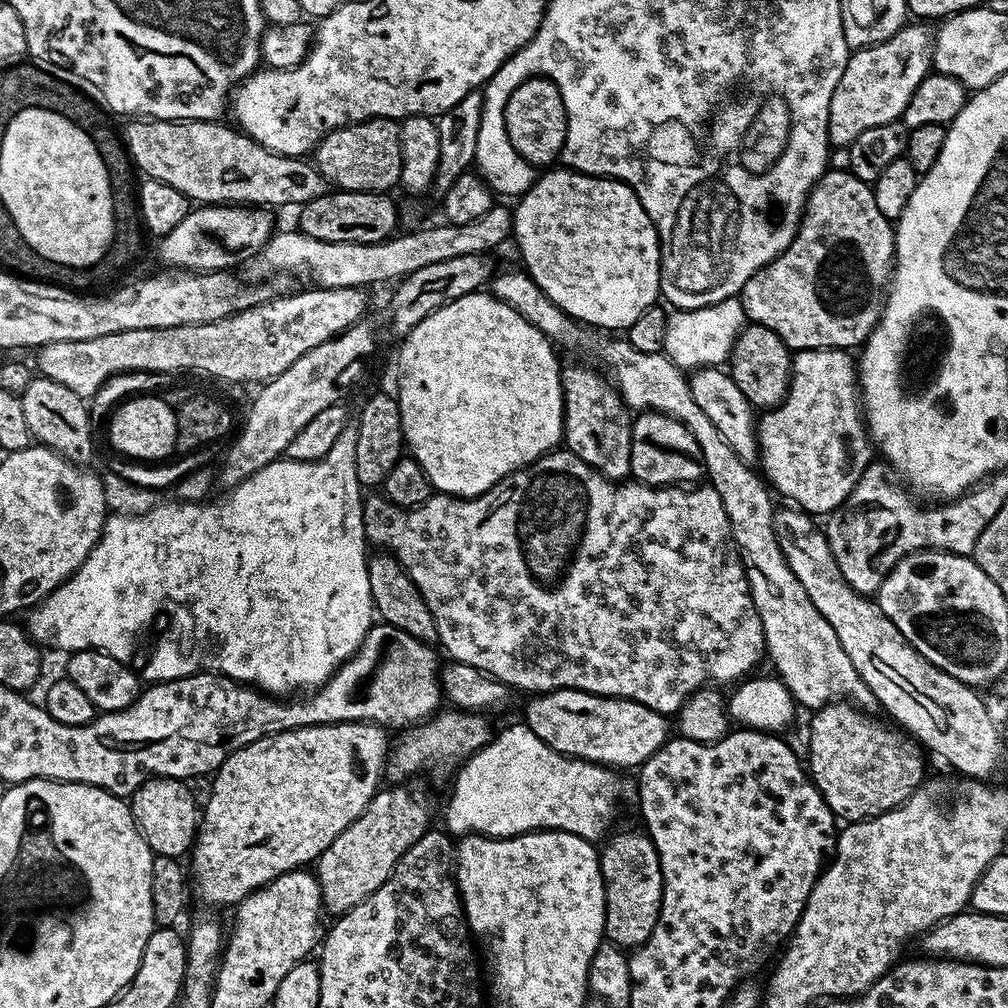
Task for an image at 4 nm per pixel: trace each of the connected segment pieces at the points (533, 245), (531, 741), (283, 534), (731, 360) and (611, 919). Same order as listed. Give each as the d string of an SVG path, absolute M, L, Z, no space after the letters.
M563 166L544 170L533 179L531 186L523 196L515 201L516 208L511 209L512 230L511 235L516 236L516 244L520 247L520 256L524 259L523 271L546 294L551 304L557 304L566 315L584 326L596 328L620 328L627 330L630 322L634 322L651 304L657 303L660 296L660 240L656 237L656 227L646 214L642 202L634 194L630 185L620 180L609 180L606 176L587 176L585 172L573 172L571 168Z
M523 722L512 724L501 732L499 729L484 747L463 761L462 767L464 769L457 774L456 785L452 788L452 801L448 804L443 824L456 838L469 834L503 838L553 828L596 842L609 831L608 823L620 800L620 780L616 777L619 775L612 768L563 756L558 750L546 746L546 742L542 742L542 738Z
M349 426L342 430L342 434L338 434L338 442L334 442L334 446L330 446L330 450L322 458L317 460L290 460L287 458L279 458L266 466L262 466L254 474L250 474L246 477L241 484L227 489L223 493L221 500L209 499L207 502L196 503L194 501L183 502L175 498L168 498L168 501L157 502L148 513L143 513L140 516L125 516L121 514L109 515L108 519L104 522L104 529L102 534L98 538L98 542L94 546L94 550L90 550L90 554L82 562L82 566L78 566L78 570L74 575L68 577L60 587L54 589L49 596L44 597L39 604L35 605L27 613L28 624L26 623L26 631L37 644L41 646L47 646L49 644L52 648L61 648L64 654L71 654L73 652L81 652L87 648L95 648L102 650L106 654L110 654L114 658L118 658L118 662L128 664L131 661L131 656L135 654L136 647L140 644L140 635L155 622L156 619L160 619L164 623L164 629L160 632L160 637L156 640L156 645L152 648L152 653L148 656L148 680L153 684L161 684L167 680L177 680L178 678L186 678L187 676L193 676L196 672L216 672L220 676L229 676L232 680L239 680L240 683L249 686L255 686L259 691L265 694L292 694L295 688L304 688L300 690L315 690L320 685L325 684L333 674L336 673L336 669L344 663L345 660L350 659L357 650L360 649L360 644L368 636L368 632L372 629L374 623L374 605L372 603L372 595L370 594L370 574L368 573L368 557L370 555L370 545L368 542L368 535L364 532L364 502L365 497L360 496L362 493L362 485L358 482L358 466L354 466L354 450L358 446L358 430L354 426Z
M745 323L743 330L734 342L732 352L726 361L726 371L734 378L734 386L746 394L753 409L777 408L786 398L788 383L792 377L792 357L788 344L761 324Z
M613 831L603 841L604 848L602 844L599 849L600 869L606 894L604 934L607 943L616 944L625 950L642 947L650 938L650 934L654 934L654 926L660 921L664 893L664 875L658 850L647 831L639 831Z

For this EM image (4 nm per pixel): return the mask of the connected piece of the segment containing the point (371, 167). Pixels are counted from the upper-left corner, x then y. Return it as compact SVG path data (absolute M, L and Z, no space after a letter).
M375 116L372 120L359 120L357 124L347 124L326 134L314 149L314 163L333 189L342 192L383 192L391 193L392 187L400 184L402 174L402 142L397 121L385 116Z

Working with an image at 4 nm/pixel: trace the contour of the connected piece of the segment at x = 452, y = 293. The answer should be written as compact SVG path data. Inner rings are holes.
M462 255L457 258L434 262L412 271L396 285L390 300L390 326L397 338L407 336L410 330L424 317L428 317L435 309L453 301L454 298L465 297L466 294L483 289L491 279L492 269L485 255Z

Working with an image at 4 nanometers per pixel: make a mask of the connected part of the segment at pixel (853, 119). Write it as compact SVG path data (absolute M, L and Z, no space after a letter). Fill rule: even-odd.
M908 22L893 37L886 38L877 45L870 45L868 48L855 49L849 55L846 70L842 70L842 78L838 86L834 86L834 94L830 98L828 142L833 149L847 148L854 142L854 138L858 138L858 134L871 130L873 126L882 126L886 122L894 122L903 117L914 90L918 90L920 83L933 71L930 51L933 39L933 29L927 23Z

